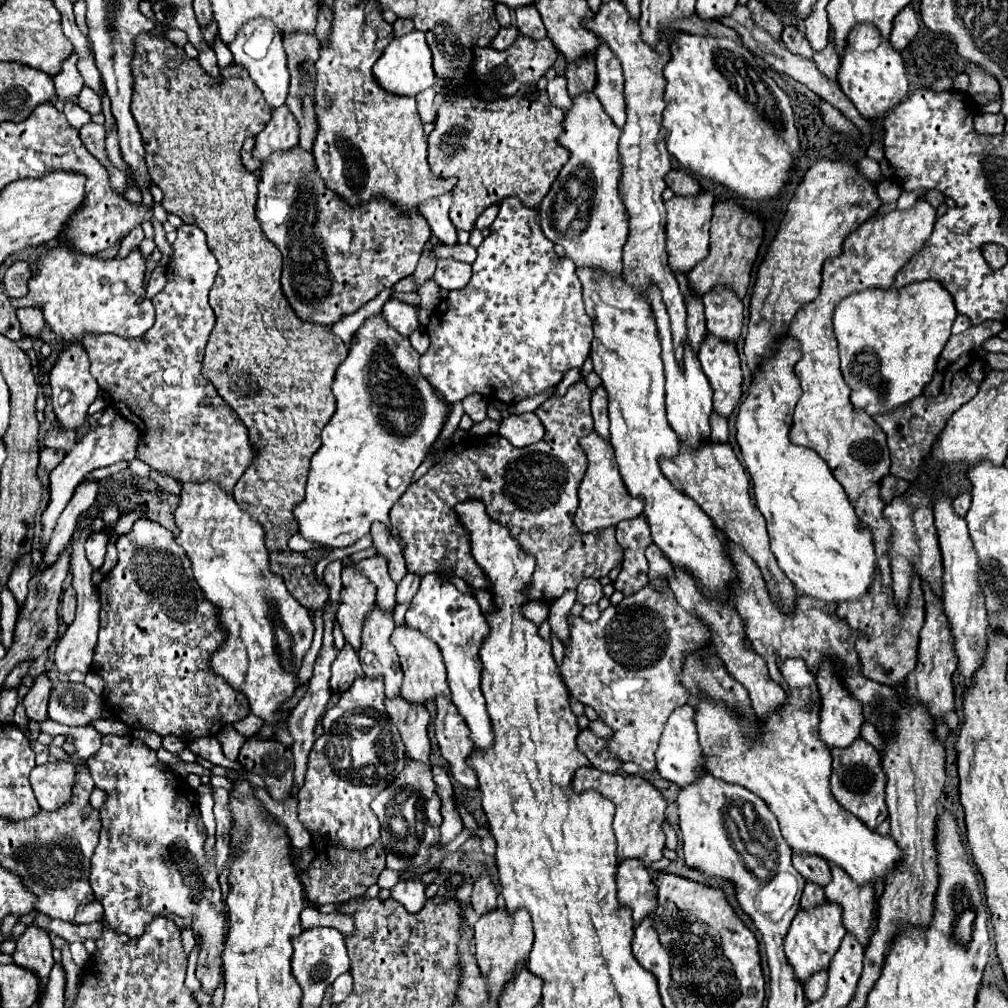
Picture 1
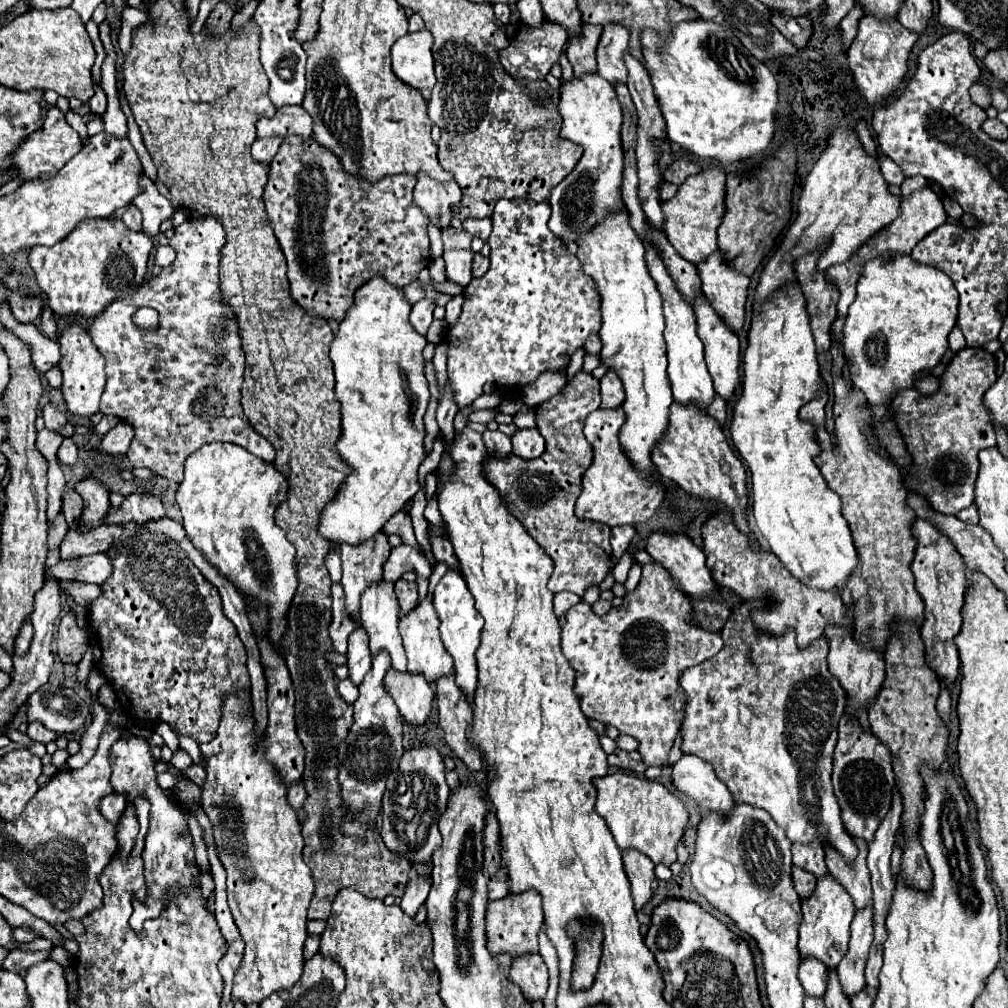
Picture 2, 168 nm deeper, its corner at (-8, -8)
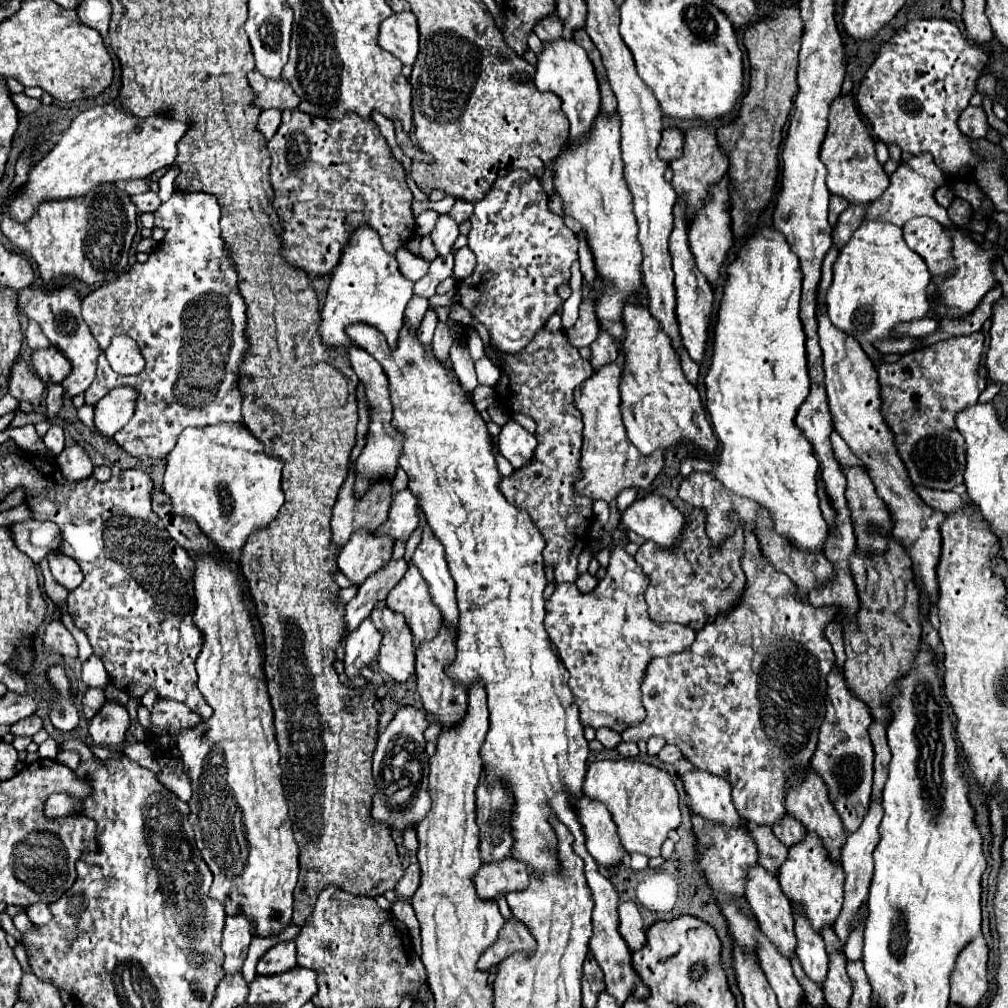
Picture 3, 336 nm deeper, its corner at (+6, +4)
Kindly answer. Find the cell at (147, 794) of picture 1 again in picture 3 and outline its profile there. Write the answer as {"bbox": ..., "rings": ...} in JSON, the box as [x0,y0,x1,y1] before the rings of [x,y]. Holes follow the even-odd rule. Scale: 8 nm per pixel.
{"bbox":[90,701,130,745],"rings":[[[106,701],[104,707],[90,719],[90,735],[96,745],[120,745],[130,727],[130,715],[118,701]]]}

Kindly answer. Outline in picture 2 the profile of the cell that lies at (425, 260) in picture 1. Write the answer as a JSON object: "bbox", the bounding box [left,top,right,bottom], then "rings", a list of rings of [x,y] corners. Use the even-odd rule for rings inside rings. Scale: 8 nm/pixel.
{"bbox":[442,229,472,251],"rings":[[[444,229],[442,231],[442,241],[444,241],[444,251],[446,249],[470,249],[472,235],[468,231],[458,231],[458,229]]]}

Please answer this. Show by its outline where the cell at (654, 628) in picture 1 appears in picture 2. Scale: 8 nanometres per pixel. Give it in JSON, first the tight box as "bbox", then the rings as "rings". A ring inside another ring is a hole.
{"bbox":[562,563,722,769],"rings":[[[658,563],[642,565],[638,587],[624,597],[620,607],[612,607],[608,615],[598,617],[588,603],[580,601],[568,609],[566,625],[562,627],[562,651],[576,671],[574,691],[580,699],[582,713],[590,719],[602,721],[604,725],[614,725],[620,733],[634,737],[638,741],[642,763],[660,769],[670,765],[668,755],[684,717],[686,699],[680,691],[680,673],[714,657],[722,645],[722,631],[706,631],[696,623],[688,597],[674,585],[668,571]]]}

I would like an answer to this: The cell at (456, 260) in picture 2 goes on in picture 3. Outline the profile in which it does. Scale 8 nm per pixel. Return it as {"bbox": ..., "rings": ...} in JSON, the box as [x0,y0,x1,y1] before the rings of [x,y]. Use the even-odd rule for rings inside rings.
{"bbox":[430,213,458,255],"rings":[[[444,213],[444,215],[438,217],[438,221],[434,225],[434,231],[430,235],[432,235],[432,241],[438,249],[438,253],[446,255],[446,253],[452,251],[452,245],[458,237],[458,225],[454,223],[454,219],[450,219],[448,213]]]}

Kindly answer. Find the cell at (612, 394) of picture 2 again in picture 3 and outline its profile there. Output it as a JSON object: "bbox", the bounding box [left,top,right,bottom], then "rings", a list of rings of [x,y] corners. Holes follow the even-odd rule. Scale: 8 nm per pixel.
{"bbox":[590,331,618,369],"rings":[[[602,331],[598,333],[598,337],[594,339],[594,343],[590,345],[592,349],[592,367],[598,369],[606,363],[614,363],[618,359],[618,345],[614,343],[614,339],[610,339],[608,331]]]}

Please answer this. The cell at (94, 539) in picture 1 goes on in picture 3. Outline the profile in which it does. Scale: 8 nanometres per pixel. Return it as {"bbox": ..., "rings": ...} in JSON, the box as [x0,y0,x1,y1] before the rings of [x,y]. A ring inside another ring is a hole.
{"bbox":[48,551,82,591],"rings":[[[58,551],[48,553],[48,561],[50,561],[50,571],[52,577],[68,591],[76,589],[82,583],[82,571],[78,567],[78,563]]]}

